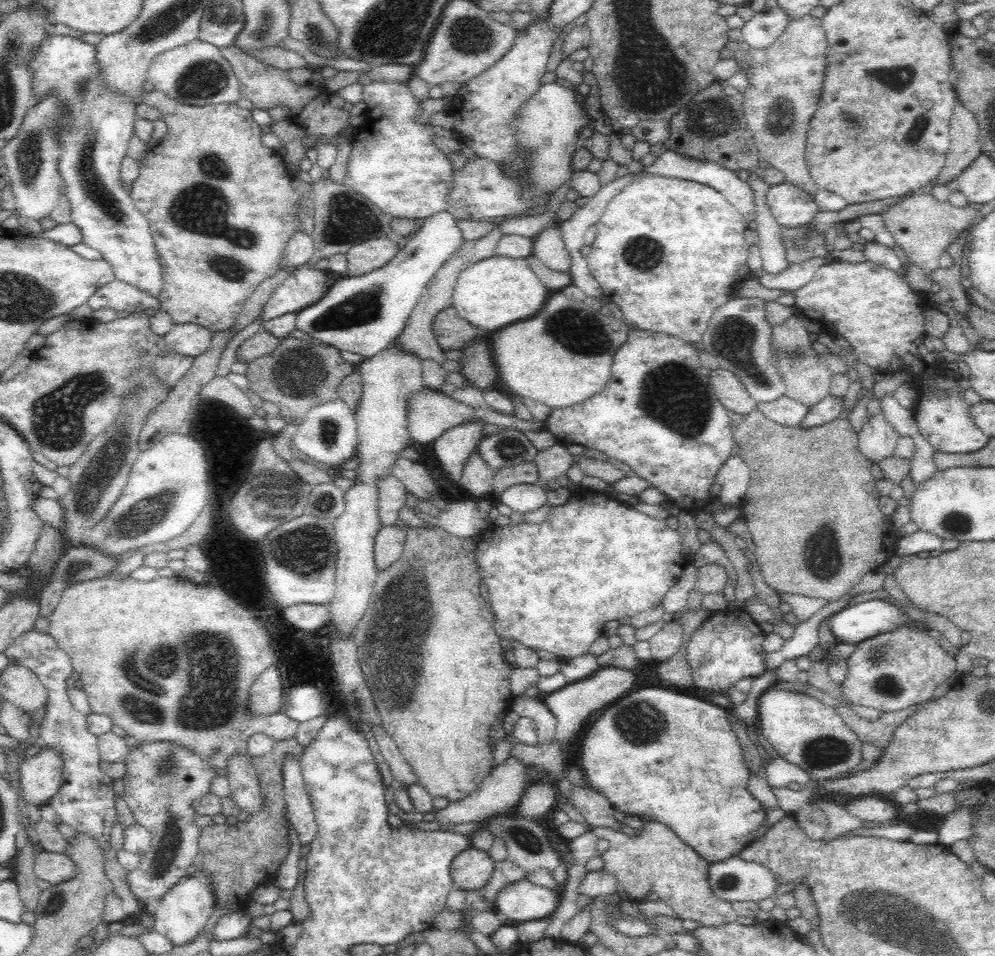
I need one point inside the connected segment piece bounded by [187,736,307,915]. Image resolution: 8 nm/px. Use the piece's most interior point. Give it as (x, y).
(238, 858)

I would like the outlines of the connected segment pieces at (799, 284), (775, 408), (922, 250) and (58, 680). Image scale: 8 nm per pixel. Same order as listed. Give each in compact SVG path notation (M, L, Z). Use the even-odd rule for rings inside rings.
M808 258L800 264L791 264L780 274L764 274L760 276L760 283L764 287L780 290L798 290L804 287L815 276L816 269L828 262L826 258Z
M786 395L770 402L757 403L760 413L782 426L796 426L810 412L810 407Z
M917 191L912 196L896 202L882 213L888 231L894 240L906 252L909 262L913 262L924 270L936 270L942 253L952 244L951 236L960 234L973 219L972 212L966 207L954 207L946 202L938 202L931 194Z
M30 630L14 639L6 647L4 655L10 659L10 663L32 669L47 690L47 712L39 727L38 743L43 747L57 750L64 761L62 784L49 804L64 824L72 826L74 830L86 836L91 836L97 842L105 862L105 873L112 881L116 895L126 906L125 923L136 923L135 916L138 915L141 904L135 899L134 893L130 892L125 881L127 870L118 863L117 849L110 843L110 832L117 818L116 799L114 799L116 792L112 789L113 780L99 768L102 759L98 750L97 736L89 731L85 715L74 709L66 694L66 679L74 671L70 657L58 648L52 636L38 630Z

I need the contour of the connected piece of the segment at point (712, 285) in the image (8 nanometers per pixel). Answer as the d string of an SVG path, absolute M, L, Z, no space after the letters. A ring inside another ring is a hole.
M636 175L624 188L621 188L616 196L612 197L595 225L597 226L597 234L591 244L591 252L586 257L588 268L592 277L600 285L606 299L620 307L624 315L624 322L630 328L666 333L685 340L687 343L700 342L713 312L734 296L745 275L751 271L748 267L748 250L751 246L744 239L744 232L752 225L747 222L743 214L738 212L735 206L725 199L721 192L699 182L662 175Z

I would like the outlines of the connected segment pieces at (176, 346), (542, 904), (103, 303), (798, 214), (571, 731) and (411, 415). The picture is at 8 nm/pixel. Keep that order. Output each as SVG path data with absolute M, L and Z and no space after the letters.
M176 324L163 336L167 347L186 356L200 356L210 348L213 331L199 324Z
M529 879L507 884L495 898L497 912L506 914L509 923L516 925L526 920L536 920L552 915L559 903L558 888L542 887Z
M116 279L96 290L87 303L93 311L98 308L111 308L116 312L135 313L147 308L154 308L156 311L161 309L158 298L138 289L135 285Z
M788 180L771 186L766 191L766 202L780 226L808 225L821 210L804 187Z
M605 666L596 669L583 679L566 684L564 687L550 693L544 701L548 708L552 709L552 713L556 715L556 738L560 741L560 749L566 752L568 744L578 736L578 732L584 728L582 724L588 721L588 717L596 710L602 710L609 707L622 696L630 693L636 686L638 675L636 672L614 666Z
M428 387L407 396L406 412L411 439L420 444L434 442L457 424L482 419L470 405Z

